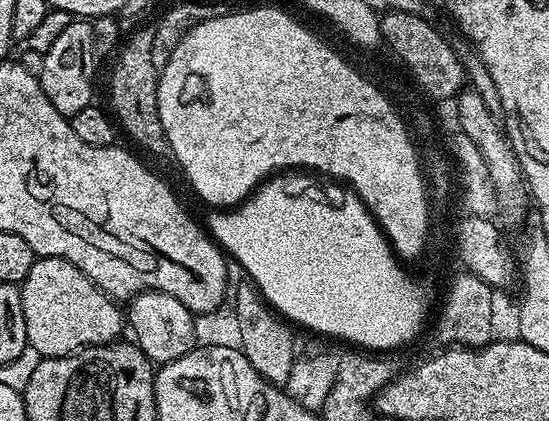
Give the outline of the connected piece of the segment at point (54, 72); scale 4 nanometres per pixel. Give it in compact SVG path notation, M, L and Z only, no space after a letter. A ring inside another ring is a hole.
M73 20L43 55L42 72L38 75L42 92L46 92L50 104L54 104L54 108L58 108L58 112L62 115L71 116L82 112L82 108L93 105L92 85L96 82L96 69L98 69L92 51L93 45L91 25L84 20Z

